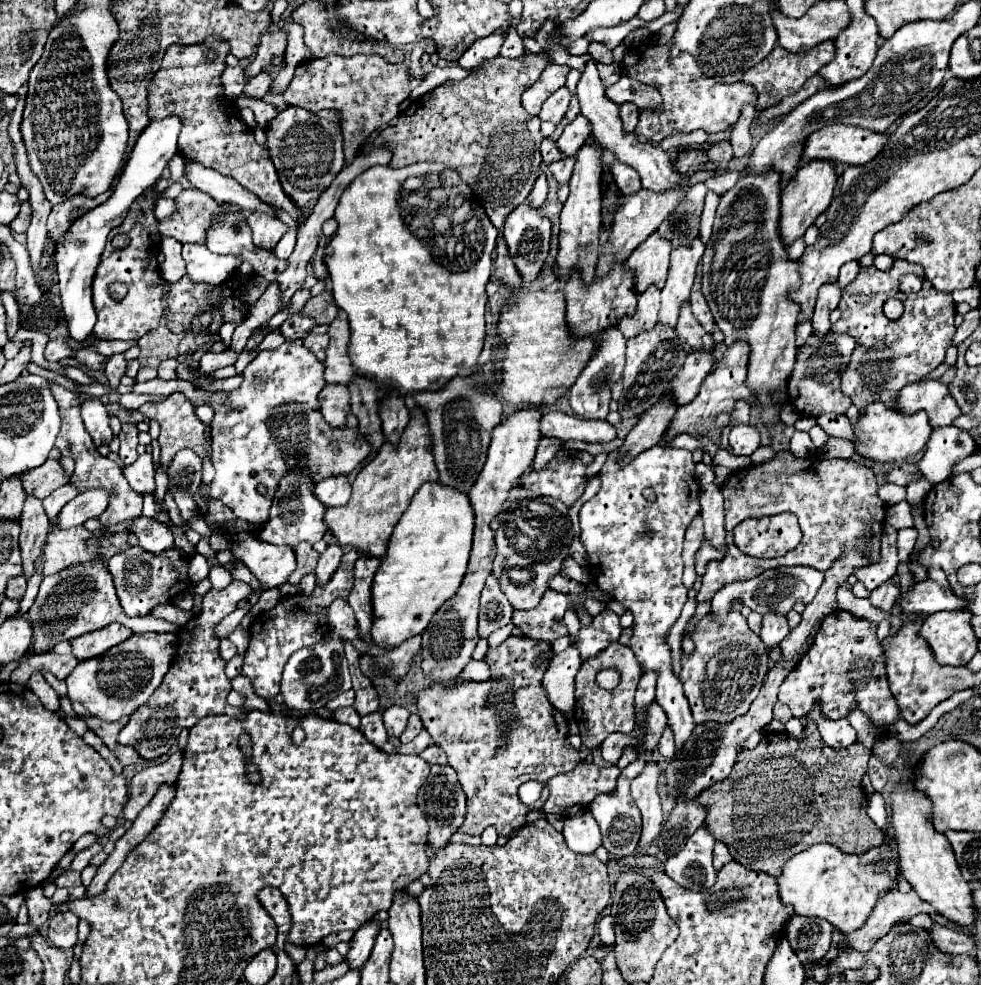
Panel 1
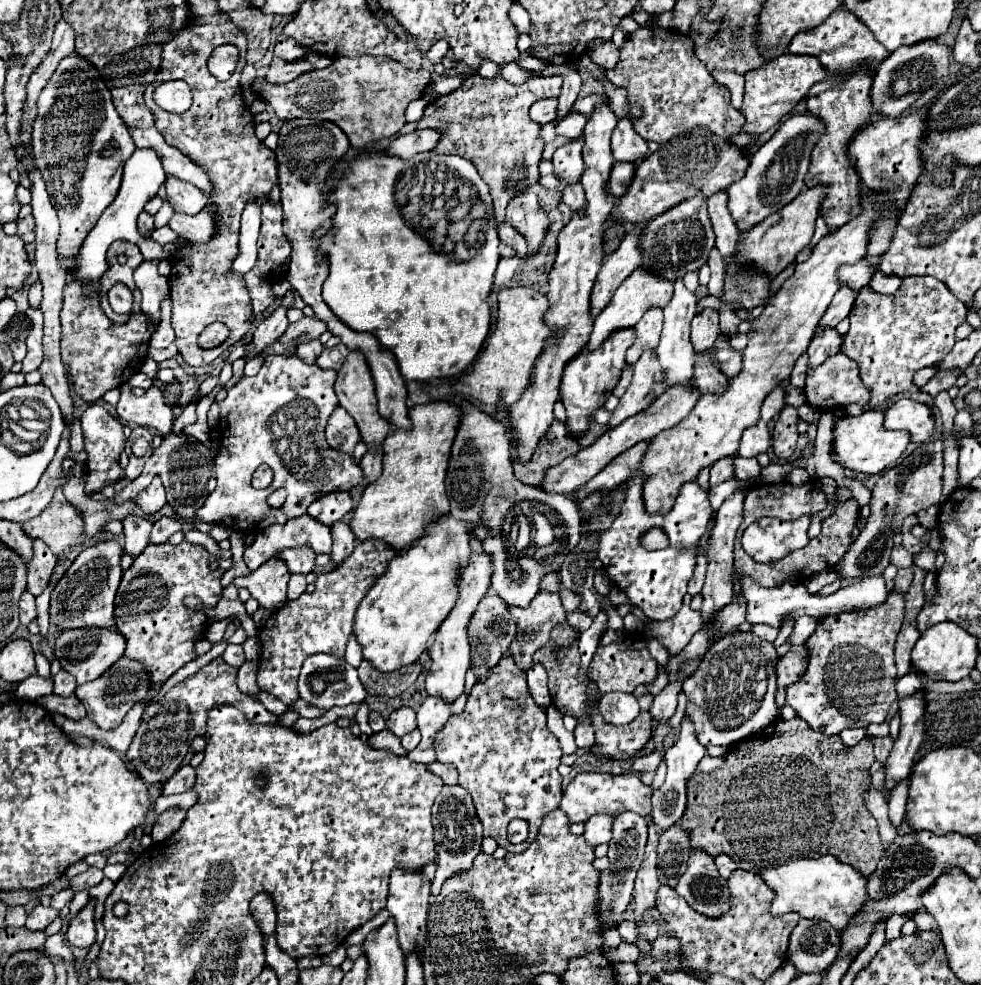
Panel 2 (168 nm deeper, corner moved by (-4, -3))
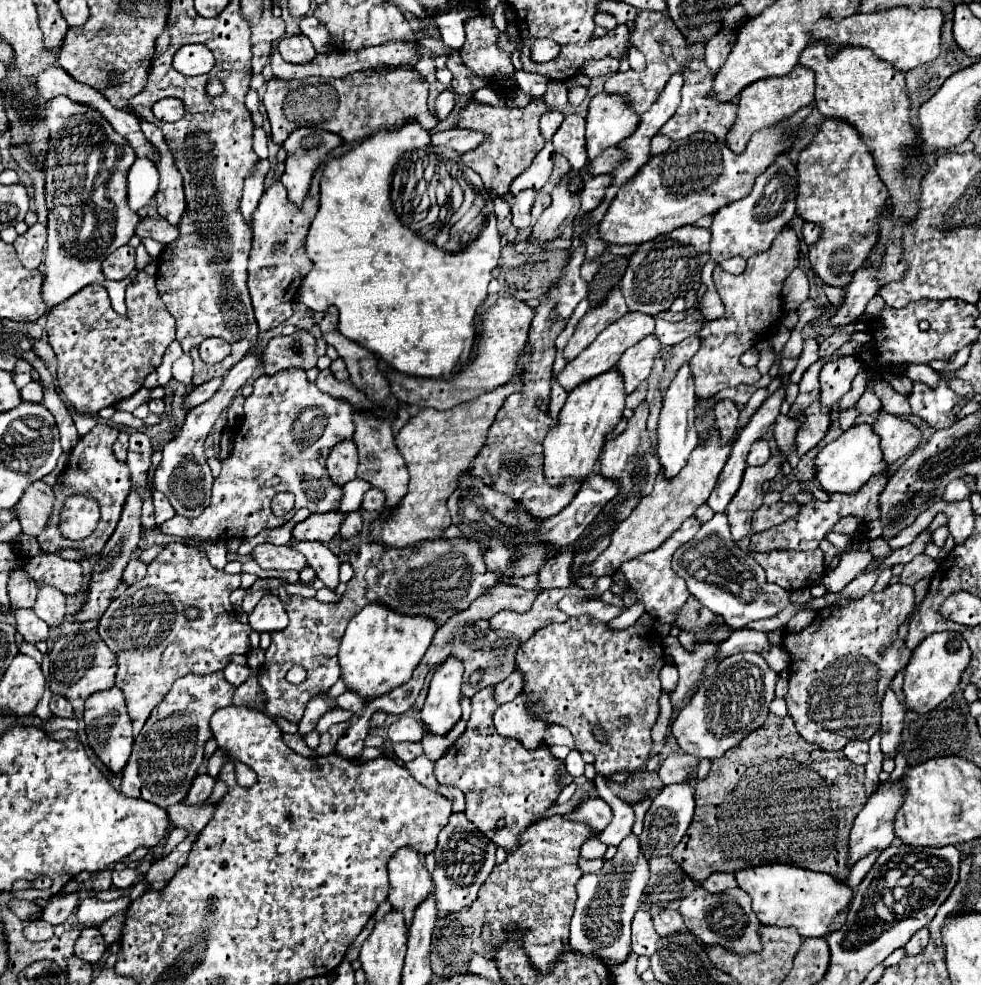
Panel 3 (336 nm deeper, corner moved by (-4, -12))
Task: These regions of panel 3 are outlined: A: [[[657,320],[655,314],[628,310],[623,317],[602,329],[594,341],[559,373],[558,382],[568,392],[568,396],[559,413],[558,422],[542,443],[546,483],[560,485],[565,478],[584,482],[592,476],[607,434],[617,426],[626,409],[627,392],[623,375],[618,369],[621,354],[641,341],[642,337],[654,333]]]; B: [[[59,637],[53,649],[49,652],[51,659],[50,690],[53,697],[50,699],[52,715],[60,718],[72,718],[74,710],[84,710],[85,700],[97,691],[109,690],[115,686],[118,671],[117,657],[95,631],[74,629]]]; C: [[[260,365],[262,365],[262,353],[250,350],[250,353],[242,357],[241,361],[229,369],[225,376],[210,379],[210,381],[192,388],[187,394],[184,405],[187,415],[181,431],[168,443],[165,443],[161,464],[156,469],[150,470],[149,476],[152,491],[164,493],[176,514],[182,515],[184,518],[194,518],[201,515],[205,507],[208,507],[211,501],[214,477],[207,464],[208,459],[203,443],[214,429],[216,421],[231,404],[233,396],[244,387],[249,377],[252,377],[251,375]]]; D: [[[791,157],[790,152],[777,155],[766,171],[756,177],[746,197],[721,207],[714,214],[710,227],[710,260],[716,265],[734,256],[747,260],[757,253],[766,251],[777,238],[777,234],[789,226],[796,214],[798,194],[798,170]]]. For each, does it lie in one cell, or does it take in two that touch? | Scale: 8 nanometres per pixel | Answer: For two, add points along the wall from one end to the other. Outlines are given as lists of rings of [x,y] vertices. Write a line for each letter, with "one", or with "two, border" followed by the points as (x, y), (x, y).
A: two, border (617, 364), (583, 380), (568, 392)
B: two, border (53, 694), (61, 694), (73, 710)
C: two, border (224, 376), (220, 387), (207, 400), (193, 406), (187, 412)
D: one

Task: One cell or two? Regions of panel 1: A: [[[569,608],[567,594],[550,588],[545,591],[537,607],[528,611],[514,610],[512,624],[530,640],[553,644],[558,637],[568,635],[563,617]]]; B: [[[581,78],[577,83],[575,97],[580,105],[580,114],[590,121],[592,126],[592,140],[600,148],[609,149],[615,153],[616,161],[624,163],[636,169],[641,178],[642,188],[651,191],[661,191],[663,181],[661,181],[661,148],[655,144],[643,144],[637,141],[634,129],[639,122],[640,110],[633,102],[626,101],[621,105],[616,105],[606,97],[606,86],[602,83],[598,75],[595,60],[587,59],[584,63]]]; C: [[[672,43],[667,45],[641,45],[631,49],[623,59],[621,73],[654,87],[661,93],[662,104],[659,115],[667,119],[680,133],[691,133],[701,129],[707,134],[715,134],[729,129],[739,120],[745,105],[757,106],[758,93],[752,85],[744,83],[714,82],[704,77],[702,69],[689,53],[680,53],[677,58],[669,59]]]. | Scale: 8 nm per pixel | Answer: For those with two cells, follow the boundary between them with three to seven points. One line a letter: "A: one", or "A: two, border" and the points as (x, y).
A: one
B: two, border (620, 105), (619, 117), (622, 127), (626, 131), (633, 132)
C: one

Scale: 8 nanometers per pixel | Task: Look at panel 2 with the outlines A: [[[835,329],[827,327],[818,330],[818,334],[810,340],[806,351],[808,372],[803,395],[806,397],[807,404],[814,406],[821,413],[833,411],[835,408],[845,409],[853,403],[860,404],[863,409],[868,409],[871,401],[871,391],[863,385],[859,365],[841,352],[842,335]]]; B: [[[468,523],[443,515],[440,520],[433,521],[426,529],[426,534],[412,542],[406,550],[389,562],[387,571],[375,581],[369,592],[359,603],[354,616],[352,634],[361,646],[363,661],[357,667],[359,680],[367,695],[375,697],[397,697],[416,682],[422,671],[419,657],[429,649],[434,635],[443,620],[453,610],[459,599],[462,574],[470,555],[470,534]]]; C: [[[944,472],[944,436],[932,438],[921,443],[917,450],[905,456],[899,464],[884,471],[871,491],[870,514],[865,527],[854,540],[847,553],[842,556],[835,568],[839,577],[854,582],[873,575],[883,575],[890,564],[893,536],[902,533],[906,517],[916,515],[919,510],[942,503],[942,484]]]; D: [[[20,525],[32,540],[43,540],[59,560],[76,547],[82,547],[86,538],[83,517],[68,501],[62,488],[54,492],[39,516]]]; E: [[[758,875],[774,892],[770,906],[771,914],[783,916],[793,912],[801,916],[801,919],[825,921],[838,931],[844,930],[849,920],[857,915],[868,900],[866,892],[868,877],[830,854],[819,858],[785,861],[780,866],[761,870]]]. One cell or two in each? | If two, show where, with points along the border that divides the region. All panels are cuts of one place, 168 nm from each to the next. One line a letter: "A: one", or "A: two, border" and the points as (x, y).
A: two, border (840, 352), (830, 355), (817, 367), (808, 369)
B: two, border (363, 660), (366, 660), (382, 672), (393, 671), (409, 663), (418, 662)
C: one
D: one
E: one

